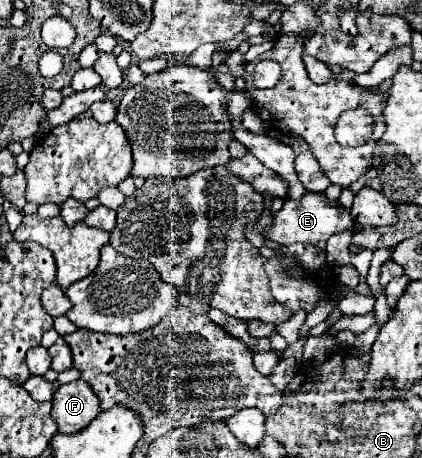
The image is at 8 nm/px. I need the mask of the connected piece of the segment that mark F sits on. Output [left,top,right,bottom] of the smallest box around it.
[52,379,100,433]

